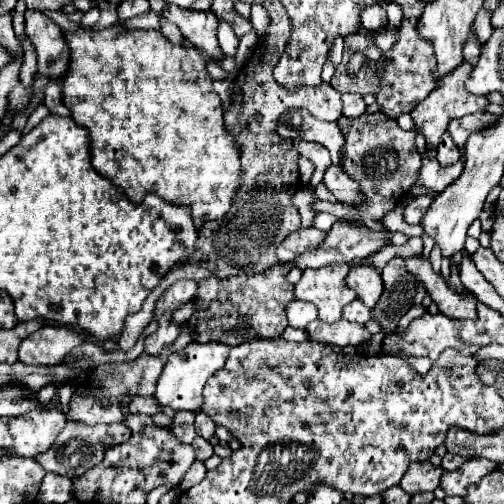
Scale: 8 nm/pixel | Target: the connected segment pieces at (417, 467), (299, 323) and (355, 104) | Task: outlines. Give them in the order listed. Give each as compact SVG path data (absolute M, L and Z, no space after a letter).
M430 462L412 464L404 474L404 480L400 482L400 486L410 496L418 492L434 492L440 486L440 476L442 476L442 468L436 468Z
M292 300L292 304L286 306L286 314L288 314L288 322L292 328L306 328L312 320L318 318L318 312L312 304L308 302L300 302L300 300Z
M342 94L342 104L344 104L342 112L348 118L358 118L366 110L366 104L360 94Z

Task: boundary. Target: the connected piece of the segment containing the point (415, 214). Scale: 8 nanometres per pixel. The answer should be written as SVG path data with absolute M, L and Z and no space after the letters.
M418 196L418 198L414 198L414 200L404 208L404 220L406 220L408 224L418 224L420 218L424 216L426 208L430 206L430 202L432 202L430 196Z

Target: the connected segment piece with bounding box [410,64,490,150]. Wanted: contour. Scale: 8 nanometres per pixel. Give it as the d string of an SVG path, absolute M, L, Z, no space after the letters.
M460 64L460 68L456 68L454 72L450 72L444 78L440 78L440 86L432 94L428 94L420 104L416 104L416 108L410 112L416 132L424 136L426 146L430 150L436 150L438 138L446 132L450 120L462 118L468 114L476 114L476 112L486 112L486 108L488 108L488 104L490 104L488 96L476 96L476 94L468 92L468 88L464 86L464 80L468 80L468 74L472 74L472 66Z

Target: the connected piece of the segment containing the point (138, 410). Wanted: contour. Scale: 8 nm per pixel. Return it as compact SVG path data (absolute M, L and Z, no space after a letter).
M136 396L136 400L132 400L130 404L130 414L160 414L162 406L154 400L154 396Z

